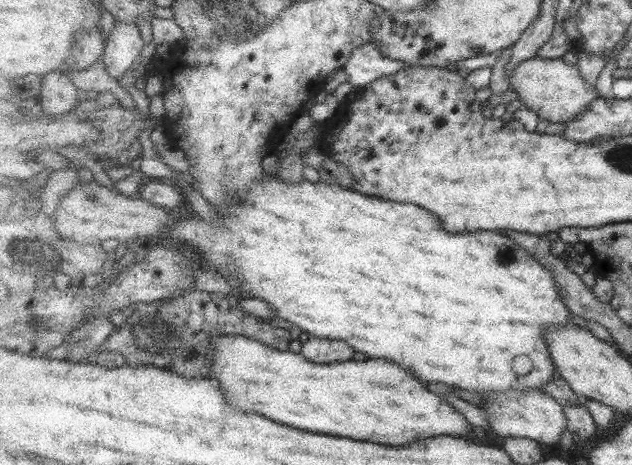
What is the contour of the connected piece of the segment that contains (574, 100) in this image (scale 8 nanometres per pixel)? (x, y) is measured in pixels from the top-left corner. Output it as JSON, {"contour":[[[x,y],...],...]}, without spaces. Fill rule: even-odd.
{"contour":[[[535,57],[529,61],[523,61],[521,65],[515,67],[511,73],[511,87],[519,95],[521,100],[535,112],[538,118],[546,119],[553,123],[567,123],[567,121],[577,121],[585,111],[598,99],[594,86],[585,83],[581,77],[581,71],[577,64],[567,63],[563,59],[543,59]]]}

